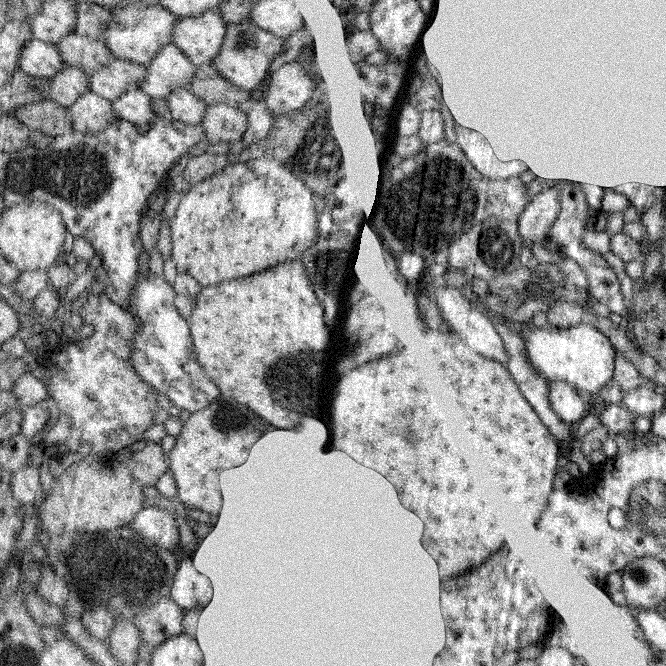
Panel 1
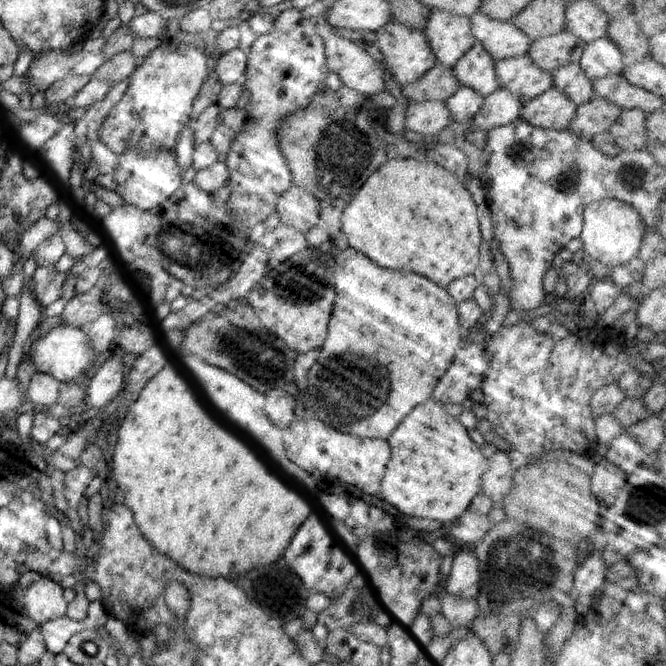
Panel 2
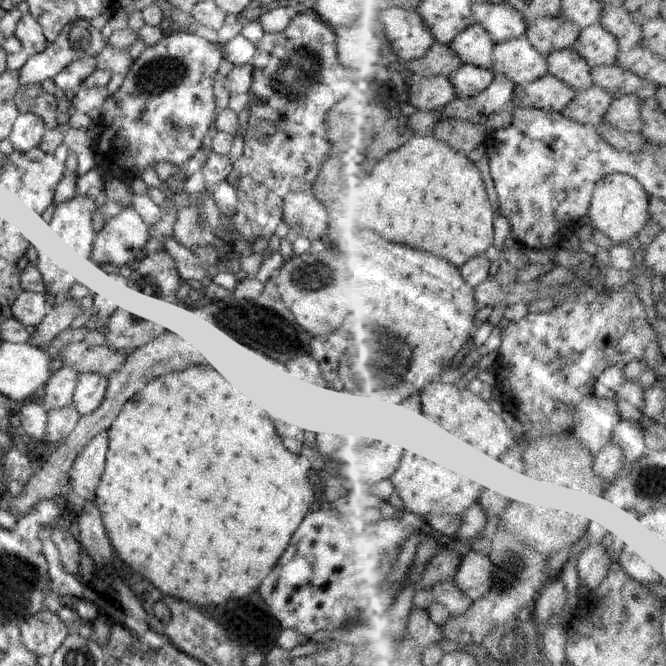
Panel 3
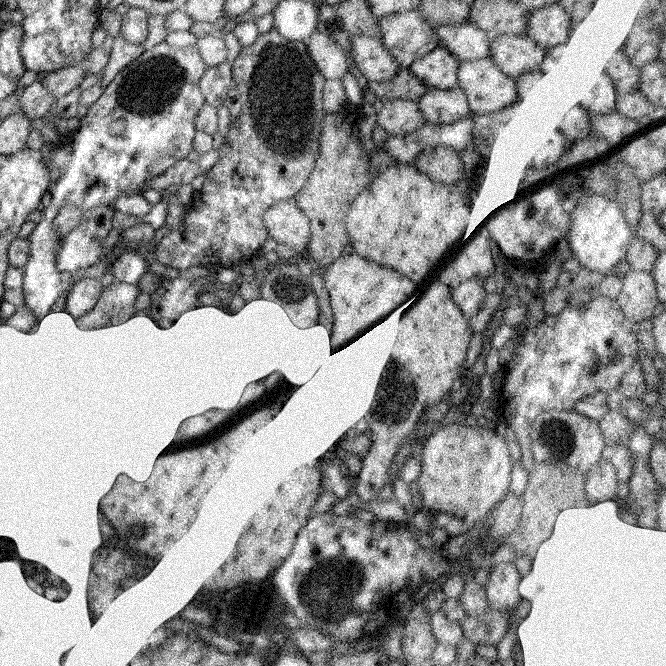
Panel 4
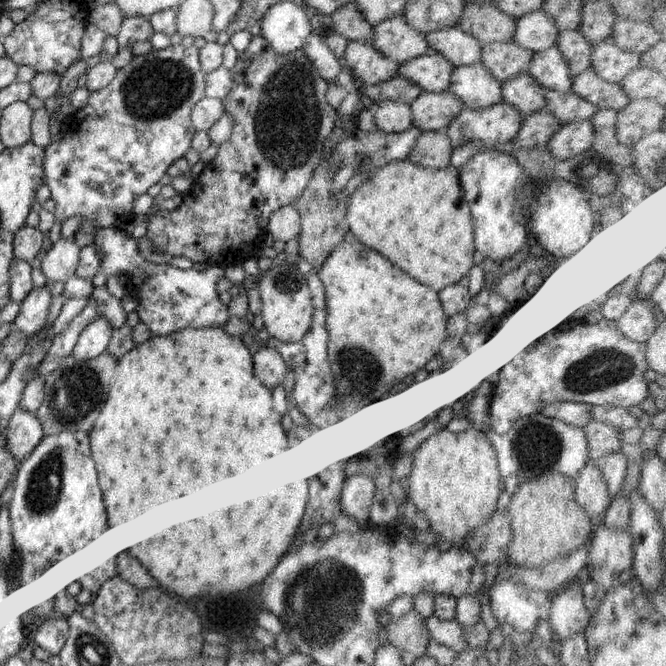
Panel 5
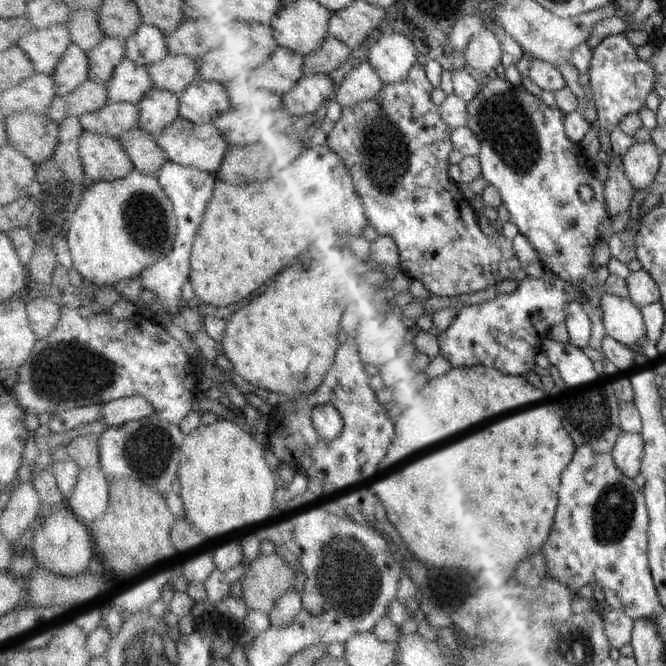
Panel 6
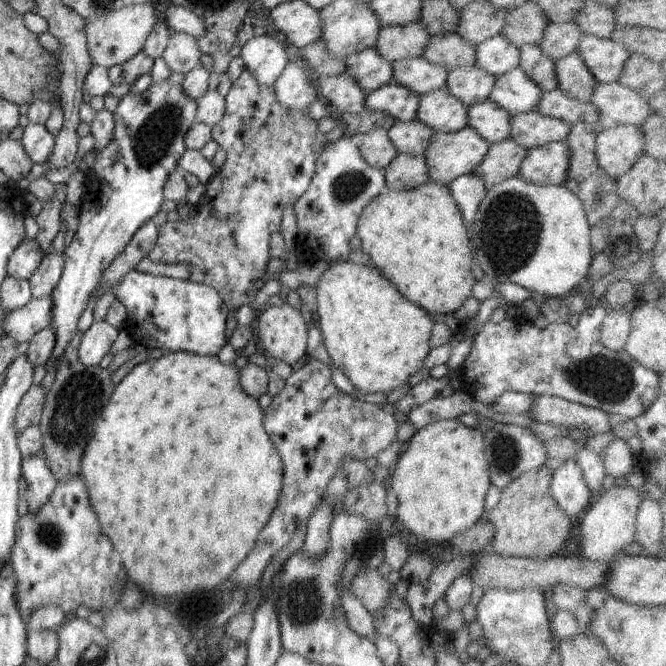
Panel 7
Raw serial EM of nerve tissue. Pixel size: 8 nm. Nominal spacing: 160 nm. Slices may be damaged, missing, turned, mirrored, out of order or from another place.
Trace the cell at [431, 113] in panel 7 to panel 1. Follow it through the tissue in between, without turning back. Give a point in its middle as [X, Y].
[118, 78]

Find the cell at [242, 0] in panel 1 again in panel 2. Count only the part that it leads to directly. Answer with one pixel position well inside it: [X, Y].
[405, 8]

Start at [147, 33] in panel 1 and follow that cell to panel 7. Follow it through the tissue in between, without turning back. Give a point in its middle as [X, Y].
[416, 74]

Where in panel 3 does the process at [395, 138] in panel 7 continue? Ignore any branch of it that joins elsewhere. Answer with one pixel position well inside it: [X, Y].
[467, 81]

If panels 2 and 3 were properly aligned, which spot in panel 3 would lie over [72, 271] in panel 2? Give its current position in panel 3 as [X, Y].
[54, 296]

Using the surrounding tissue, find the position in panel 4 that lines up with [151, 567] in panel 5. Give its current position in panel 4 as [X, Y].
[121, 534]

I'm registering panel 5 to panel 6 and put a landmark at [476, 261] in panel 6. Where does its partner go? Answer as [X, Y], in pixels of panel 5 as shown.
[187, 233]

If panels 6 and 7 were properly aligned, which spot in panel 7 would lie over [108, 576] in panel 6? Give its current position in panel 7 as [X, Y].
[562, 563]

